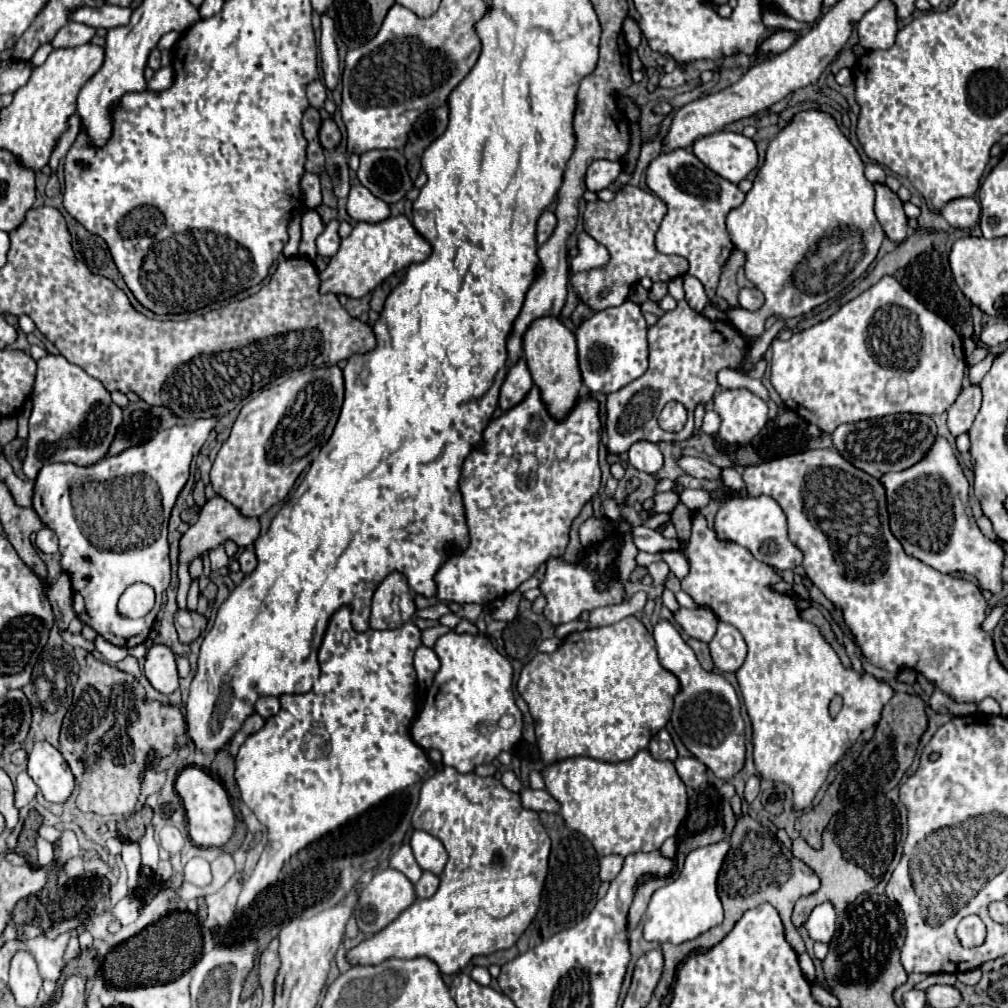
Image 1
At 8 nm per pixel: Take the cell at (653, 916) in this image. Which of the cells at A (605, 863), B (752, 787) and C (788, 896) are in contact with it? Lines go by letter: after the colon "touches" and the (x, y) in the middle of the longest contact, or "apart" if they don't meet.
A: apart
B: apart
C: touches (720, 901)

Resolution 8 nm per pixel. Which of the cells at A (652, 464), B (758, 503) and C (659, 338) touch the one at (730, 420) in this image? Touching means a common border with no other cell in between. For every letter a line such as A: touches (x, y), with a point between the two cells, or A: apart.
A: apart
B: apart
C: touches (713, 395)

